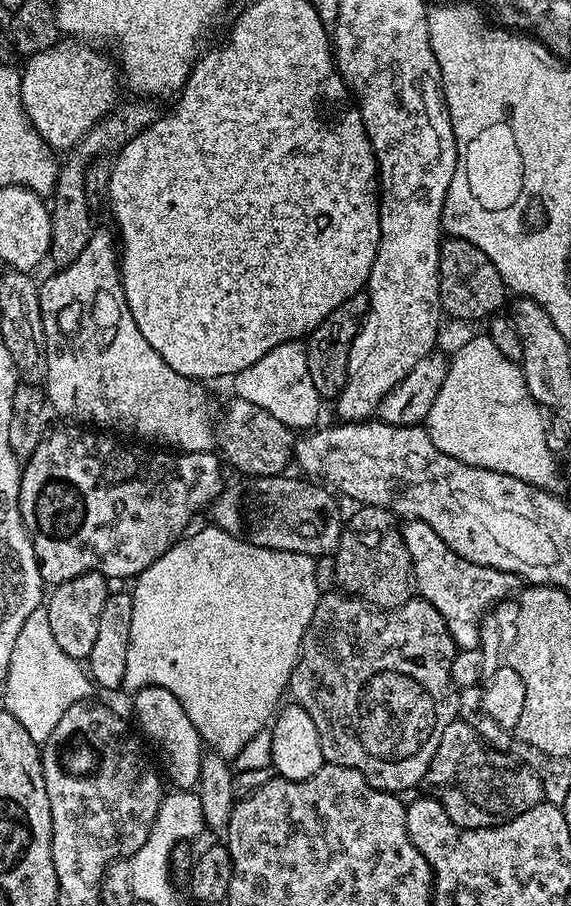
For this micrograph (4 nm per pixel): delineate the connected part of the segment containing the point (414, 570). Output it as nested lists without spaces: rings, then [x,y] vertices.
[[[408,520],[403,525],[404,541],[410,561],[410,576],[419,599],[430,602],[446,622],[459,650],[480,648],[480,623],[484,615],[491,613],[495,605],[515,597],[522,587],[520,577],[513,572],[490,566],[478,566],[462,558],[426,522]]]

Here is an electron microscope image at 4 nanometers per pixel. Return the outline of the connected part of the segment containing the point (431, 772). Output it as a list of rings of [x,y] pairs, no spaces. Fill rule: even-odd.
[[[459,718],[446,726],[442,742],[422,781],[427,795],[439,802],[442,810],[463,828],[493,828],[526,814],[544,800],[542,782],[534,770],[520,763],[515,755],[489,748],[465,720]]]

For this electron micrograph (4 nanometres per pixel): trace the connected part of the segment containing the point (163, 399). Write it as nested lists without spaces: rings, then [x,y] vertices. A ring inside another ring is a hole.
[[[93,231],[90,242],[86,242],[86,250],[82,250],[82,254],[78,254],[78,258],[74,258],[72,264],[63,265],[59,270],[56,270],[56,273],[45,284],[41,283],[39,285],[42,326],[44,327],[44,337],[46,338],[46,366],[48,367],[46,395],[49,405],[53,411],[55,409],[62,417],[70,419],[67,420],[70,422],[78,421],[82,424],[91,424],[90,422],[93,421],[100,426],[106,427],[103,429],[111,431],[122,430],[142,438],[158,440],[164,442],[165,444],[163,445],[165,447],[180,452],[211,451],[216,442],[216,428],[213,421],[212,424],[210,422],[208,396],[204,393],[205,385],[178,374],[178,370],[170,370],[170,366],[166,366],[166,362],[162,362],[158,350],[154,350],[154,346],[150,346],[150,342],[146,342],[146,338],[142,338],[142,330],[138,330],[138,322],[134,322],[134,314],[130,314],[130,306],[126,302],[122,279],[122,264],[118,259],[118,244],[114,236],[113,240],[108,232]]]

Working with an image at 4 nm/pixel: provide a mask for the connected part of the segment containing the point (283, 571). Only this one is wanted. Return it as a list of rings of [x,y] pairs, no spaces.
[[[215,526],[207,527],[198,529],[189,540],[180,540],[176,545],[173,543],[166,550],[166,554],[162,554],[162,558],[158,558],[135,577],[136,588],[131,589],[134,618],[130,618],[130,650],[126,650],[126,678],[123,687],[132,694],[150,686],[162,686],[170,690],[170,694],[174,694],[174,698],[182,702],[182,710],[188,712],[190,722],[194,722],[201,741],[211,751],[221,753],[225,760],[232,762],[243,746],[269,727],[281,703],[280,695],[285,695],[288,679],[300,657],[302,638],[310,626],[314,606],[321,598],[322,587],[320,588],[320,580],[316,577],[317,561],[313,557],[297,552],[254,546],[226,534],[226,530]]]

